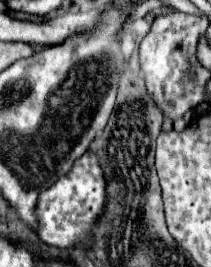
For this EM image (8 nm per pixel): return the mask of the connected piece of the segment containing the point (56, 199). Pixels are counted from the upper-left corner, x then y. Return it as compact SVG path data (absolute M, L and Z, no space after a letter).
M86 152L76 160L74 168L68 174L64 174L58 182L40 192L40 200L36 204L38 218L36 232L40 240L58 248L82 244L92 232L100 214L104 212L104 200L106 200L106 180L102 168L98 164L96 154Z

